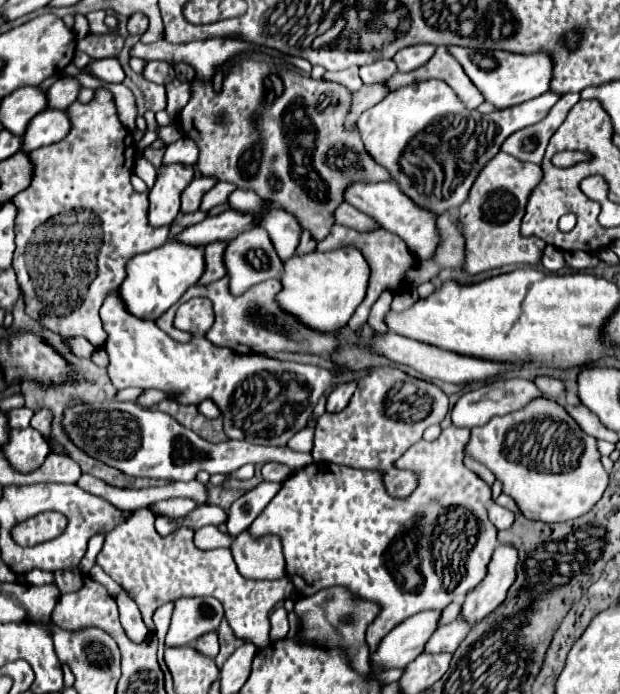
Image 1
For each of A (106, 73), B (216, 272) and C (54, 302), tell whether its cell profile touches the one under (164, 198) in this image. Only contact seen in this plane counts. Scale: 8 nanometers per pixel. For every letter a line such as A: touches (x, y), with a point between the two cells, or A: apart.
A: apart
B: apart
C: touches (147, 215)

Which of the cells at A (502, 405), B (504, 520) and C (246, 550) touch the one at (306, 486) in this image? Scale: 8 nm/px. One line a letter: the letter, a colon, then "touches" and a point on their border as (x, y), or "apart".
A: touches (461, 427)
B: touches (489, 519)
C: touches (280, 543)

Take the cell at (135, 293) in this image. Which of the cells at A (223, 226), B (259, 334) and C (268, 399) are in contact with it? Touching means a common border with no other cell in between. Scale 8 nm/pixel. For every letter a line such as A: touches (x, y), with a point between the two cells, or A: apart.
A: touches (187, 244)
B: touches (187, 290)
C: touches (128, 310)

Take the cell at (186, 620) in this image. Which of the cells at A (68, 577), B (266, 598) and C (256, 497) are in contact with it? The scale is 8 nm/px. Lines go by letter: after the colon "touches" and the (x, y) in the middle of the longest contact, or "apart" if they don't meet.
A: apart
B: touches (205, 596)
C: apart

